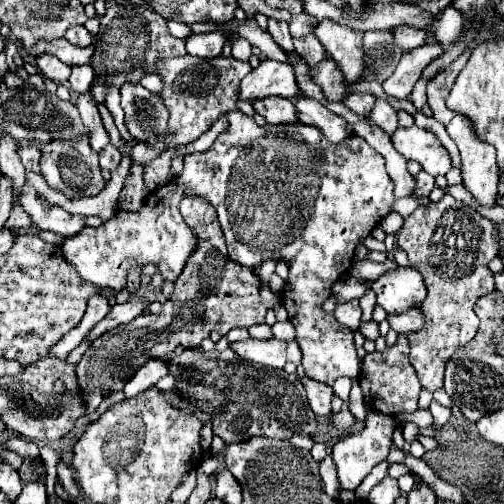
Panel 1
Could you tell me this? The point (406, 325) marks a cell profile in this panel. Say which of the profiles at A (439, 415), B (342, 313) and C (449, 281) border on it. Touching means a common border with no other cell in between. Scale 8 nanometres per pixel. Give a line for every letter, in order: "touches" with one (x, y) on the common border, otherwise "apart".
A: apart
B: apart
C: touches (424, 318)

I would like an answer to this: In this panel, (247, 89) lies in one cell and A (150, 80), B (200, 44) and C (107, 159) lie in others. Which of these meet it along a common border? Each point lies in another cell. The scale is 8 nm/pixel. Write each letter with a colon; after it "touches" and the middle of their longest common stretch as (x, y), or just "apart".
A: apart
B: apart
C: apart

